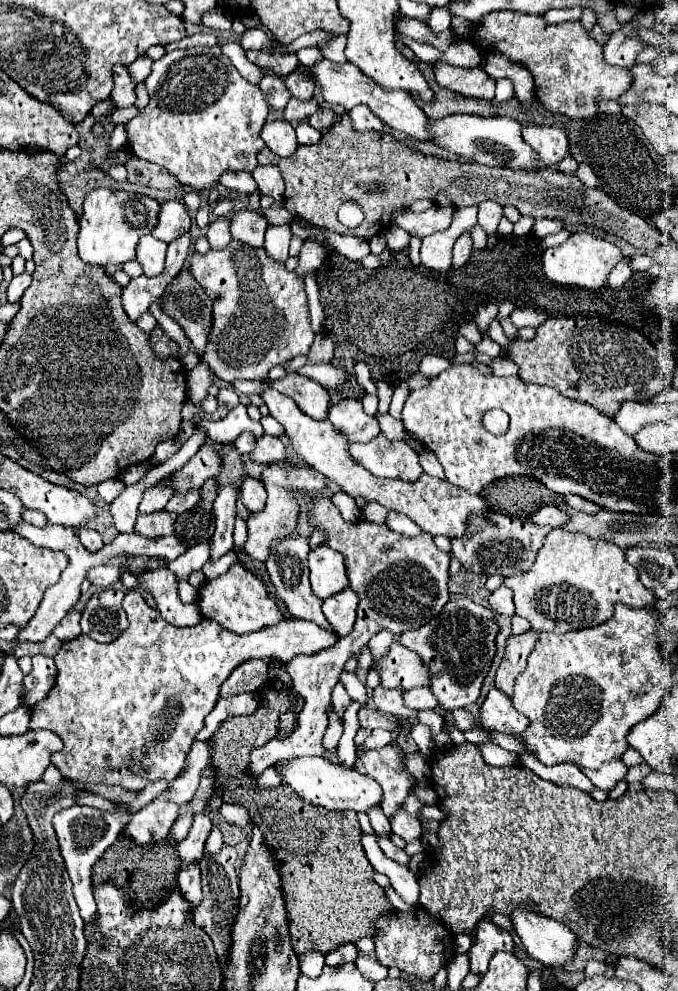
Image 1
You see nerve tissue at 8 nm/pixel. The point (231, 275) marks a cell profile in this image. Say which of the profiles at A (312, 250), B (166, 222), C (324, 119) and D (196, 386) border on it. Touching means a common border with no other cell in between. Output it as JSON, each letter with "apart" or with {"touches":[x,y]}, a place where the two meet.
{"A":{"touches":[298,276]},"B":"apart","C":"apart","D":{"touches":[209,366]}}

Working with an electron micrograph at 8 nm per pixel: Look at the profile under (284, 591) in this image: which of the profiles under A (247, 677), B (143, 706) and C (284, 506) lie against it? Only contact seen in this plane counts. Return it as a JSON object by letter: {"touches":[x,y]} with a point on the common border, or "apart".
{"A":"apart","B":{"touches":[313,622]},"C":{"touches":[277,543]}}

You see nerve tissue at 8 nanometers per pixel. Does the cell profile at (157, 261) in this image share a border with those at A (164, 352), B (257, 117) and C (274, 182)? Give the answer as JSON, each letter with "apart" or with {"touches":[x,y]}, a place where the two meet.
{"A":"apart","B":"apart","C":"apart"}

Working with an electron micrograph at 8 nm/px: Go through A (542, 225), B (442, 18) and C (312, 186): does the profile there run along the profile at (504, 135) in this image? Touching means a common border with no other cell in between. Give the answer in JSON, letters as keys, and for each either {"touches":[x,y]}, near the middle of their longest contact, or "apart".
{"A":"apart","B":"apart","C":{"touches":[504,166]}}

